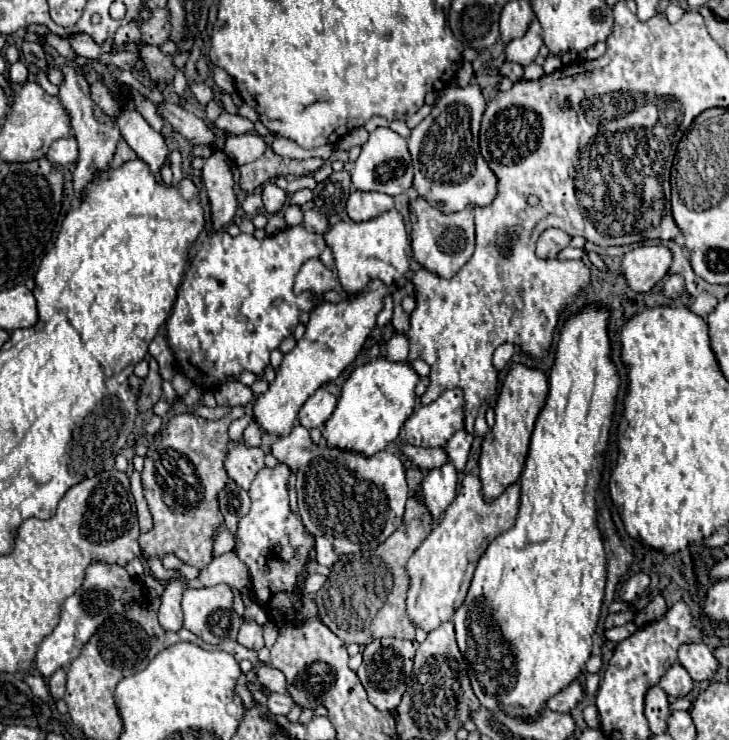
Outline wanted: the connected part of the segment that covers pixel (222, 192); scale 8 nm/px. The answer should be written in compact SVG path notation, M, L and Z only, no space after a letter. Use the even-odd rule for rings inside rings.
M216 150L202 168L202 182L206 186L212 210L212 232L218 232L226 224L232 222L236 214L236 194L232 190L232 162L222 152Z

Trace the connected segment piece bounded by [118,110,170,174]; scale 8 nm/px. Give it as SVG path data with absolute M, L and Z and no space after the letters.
M122 110L118 116L118 126L122 138L138 154L138 158L148 164L150 172L160 174L170 154L164 136L160 132L154 132L150 124L136 110Z

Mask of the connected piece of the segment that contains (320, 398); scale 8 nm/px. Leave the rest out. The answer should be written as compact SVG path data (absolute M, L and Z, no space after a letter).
M318 388L308 400L306 404L300 408L300 414L298 414L298 420L304 428L312 430L312 428L322 428L324 422L332 416L336 408L336 398L324 390L324 388Z

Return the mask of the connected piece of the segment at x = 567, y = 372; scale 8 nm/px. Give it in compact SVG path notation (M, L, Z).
M584 308L582 312L578 312L576 316L572 316L564 324L564 328L560 332L558 348L556 348L554 368L552 368L550 378L548 378L548 386L550 386L548 388L548 398L546 398L546 404L544 404L544 408L542 408L542 412L536 420L532 440L530 440L528 458L526 458L526 466L524 466L524 472L520 476L520 488L522 490L520 490L520 510L518 510L518 516L516 516L516 524L508 532L502 532L498 538L494 538L490 542L490 546L486 548L486 552L482 554L482 558L478 562L478 568L474 572L474 578L472 578L472 584L470 584L470 590L468 590L468 596L466 596L462 608L458 608L458 612L454 614L456 640L458 640L458 648L460 648L462 656L466 658L470 684L472 684L474 694L480 700L480 704L490 712L498 712L502 708L508 716L516 716L516 718L524 718L524 720L538 718L542 714L542 710L546 708L546 702L580 676L580 672L582 672L582 668L588 662L590 652L592 652L592 636L594 636L596 626L598 626L602 598L604 598L604 586L606 586L606 554L604 554L600 530L596 526L594 490L596 490L598 480L600 480L602 452L608 446L608 432L610 432L610 424L612 424L614 400L616 400L618 386L620 386L616 366L610 360L610 340L608 340L608 334L606 334L606 324L608 324L608 312L598 310L598 308Z

